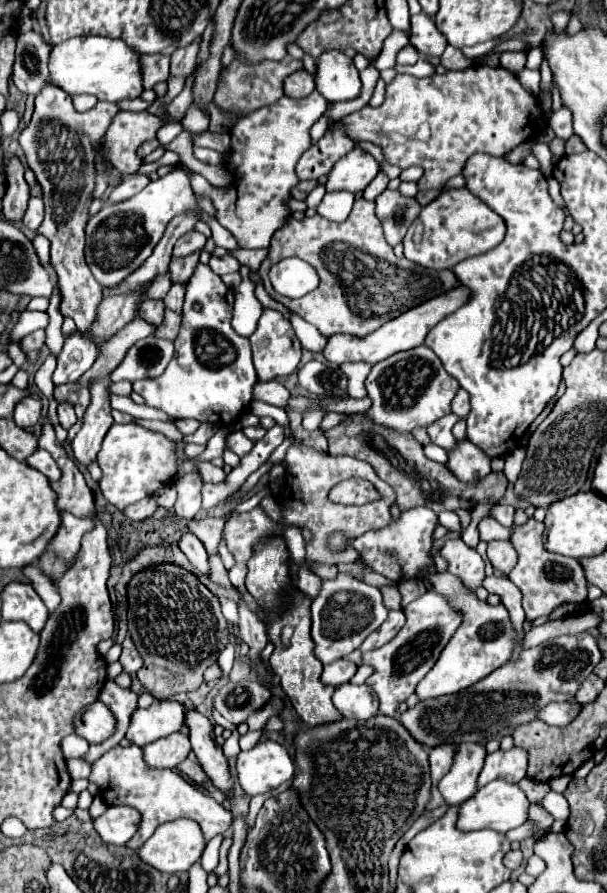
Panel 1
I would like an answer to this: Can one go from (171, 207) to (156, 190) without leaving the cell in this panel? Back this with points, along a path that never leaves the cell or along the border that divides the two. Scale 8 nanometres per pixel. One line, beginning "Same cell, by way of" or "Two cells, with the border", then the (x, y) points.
Same cell, by way of (161, 201)

